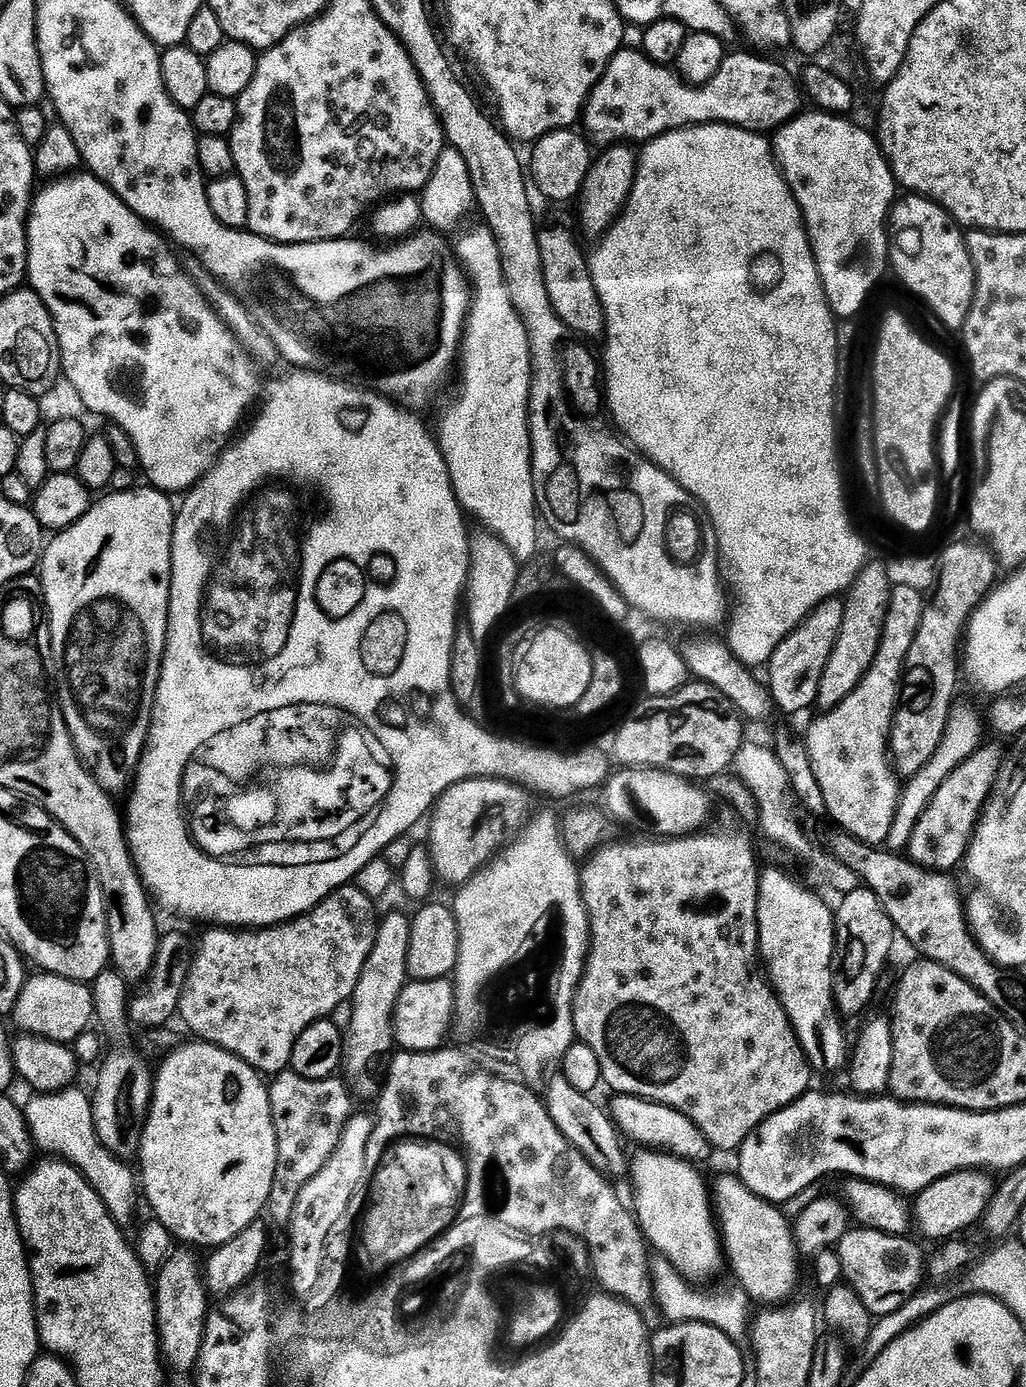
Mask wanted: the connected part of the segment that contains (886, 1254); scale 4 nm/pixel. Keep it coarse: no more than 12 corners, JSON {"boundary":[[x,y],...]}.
{"boundary":[[853,1227],[838,1241],[847,1287],[873,1317],[920,1285],[904,1236]]}

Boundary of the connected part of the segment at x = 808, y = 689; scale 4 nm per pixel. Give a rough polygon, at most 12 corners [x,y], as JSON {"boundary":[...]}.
{"boundary":[[823,600],[774,650],[766,683],[779,711],[815,705],[842,630]]}

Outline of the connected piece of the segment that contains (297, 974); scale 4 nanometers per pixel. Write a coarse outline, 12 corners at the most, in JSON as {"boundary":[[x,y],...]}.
{"boundary":[[374,900],[212,926],[179,1019],[261,1074],[356,993]]}

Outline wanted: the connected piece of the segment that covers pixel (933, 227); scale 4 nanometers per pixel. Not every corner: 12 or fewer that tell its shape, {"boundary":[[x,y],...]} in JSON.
{"boundary":[[915,194],[891,210],[890,264],[963,329],[976,271],[961,225]]}

